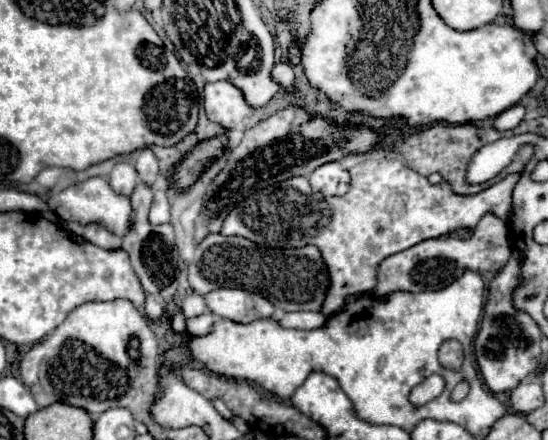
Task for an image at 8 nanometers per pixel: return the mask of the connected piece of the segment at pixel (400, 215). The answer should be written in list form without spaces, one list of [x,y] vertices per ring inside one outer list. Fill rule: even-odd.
[[[369,158],[351,168],[351,188],[345,196],[323,196],[319,192],[313,192],[309,186],[309,180],[305,176],[285,180],[277,186],[269,186],[265,190],[255,192],[253,196],[239,202],[223,220],[223,226],[219,234],[223,236],[243,236],[259,246],[305,246],[315,244],[319,246],[325,264],[329,266],[329,294],[325,298],[323,314],[337,314],[343,310],[349,298],[361,296],[361,294],[373,294],[377,286],[377,268],[379,264],[397,252],[403,252],[421,240],[427,238],[439,238],[445,236],[457,228],[475,228],[477,222],[487,214],[495,214],[503,222],[509,222],[513,216],[511,206],[511,194],[519,180],[519,174],[509,174],[501,182],[489,186],[487,190],[481,190],[473,196],[459,196],[449,190],[447,182],[441,182],[437,186],[431,186],[425,176],[419,176],[415,170],[407,168],[401,160],[385,160],[385,158]]]

